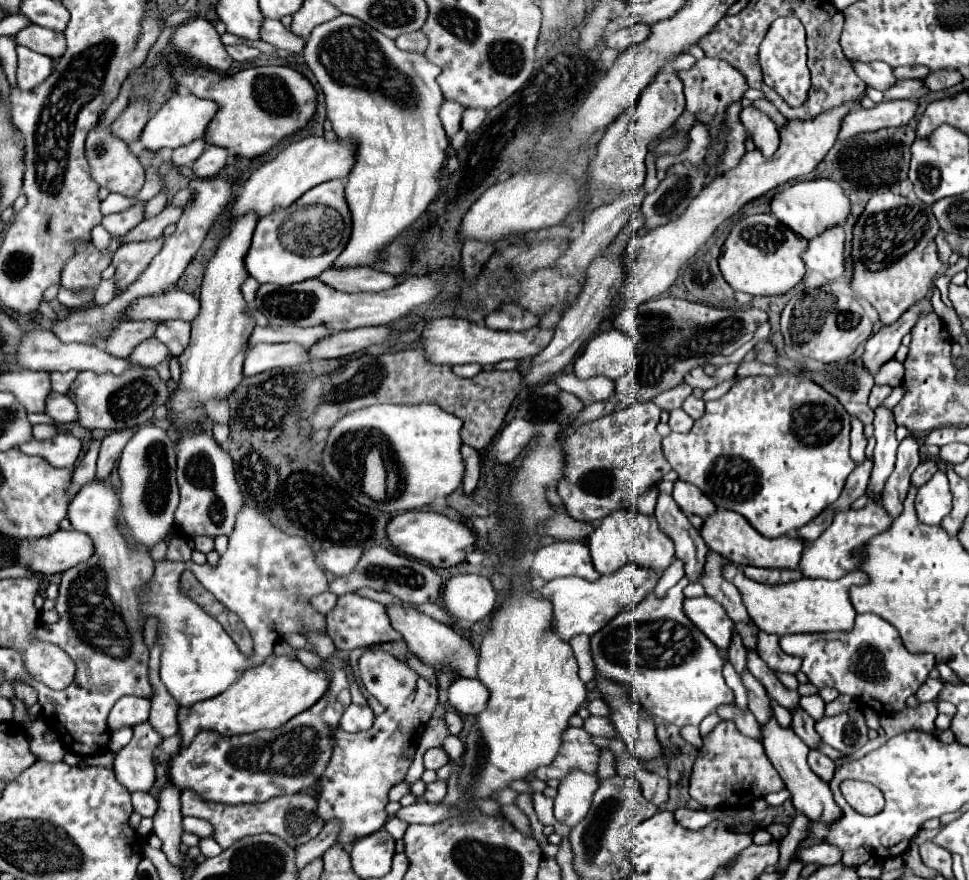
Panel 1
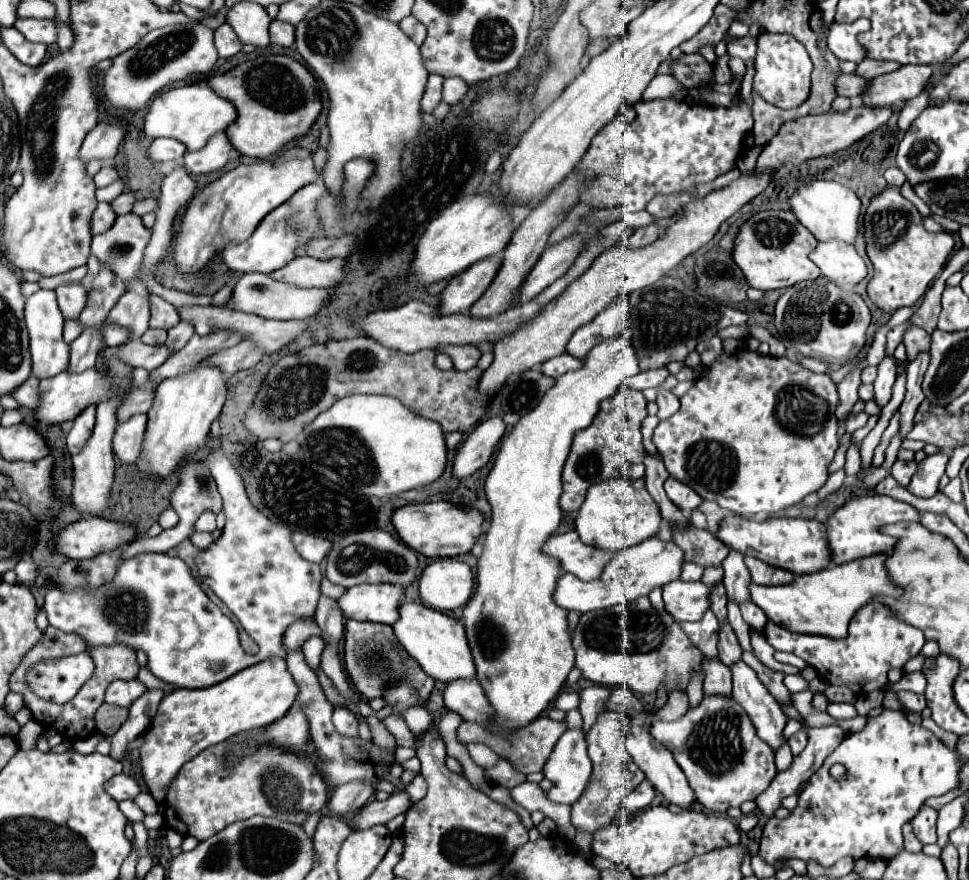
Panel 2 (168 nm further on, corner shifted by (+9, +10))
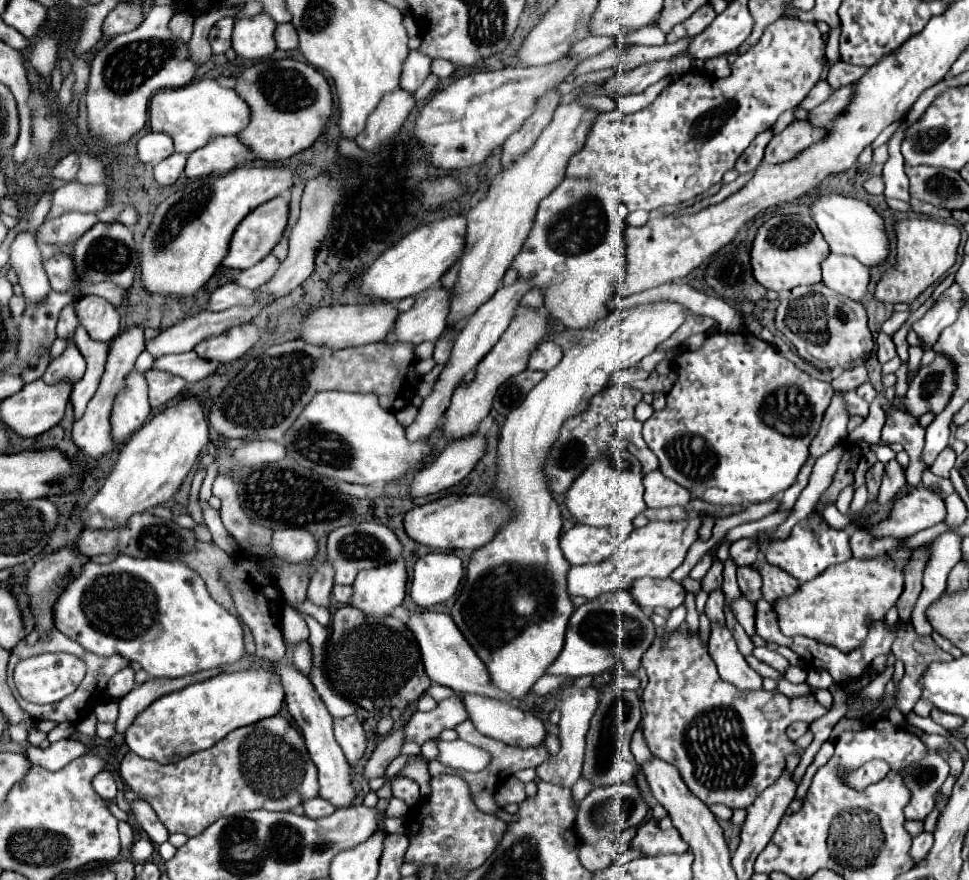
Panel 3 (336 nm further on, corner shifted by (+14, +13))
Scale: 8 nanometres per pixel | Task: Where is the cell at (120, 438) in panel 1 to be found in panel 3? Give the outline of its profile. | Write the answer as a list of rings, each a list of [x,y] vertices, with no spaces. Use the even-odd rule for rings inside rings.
[[[149,369],[145,373],[145,377],[147,377],[147,383],[149,383],[149,403],[151,403],[151,407],[159,407],[159,405],[167,403],[169,399],[179,395],[187,387],[185,379],[181,379],[173,373],[165,373],[165,371]]]

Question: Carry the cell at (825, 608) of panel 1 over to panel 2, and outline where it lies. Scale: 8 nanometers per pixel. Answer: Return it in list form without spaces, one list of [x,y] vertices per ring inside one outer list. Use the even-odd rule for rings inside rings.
[[[868,556],[846,562],[842,566],[828,566],[824,570],[796,576],[794,582],[786,586],[758,586],[750,584],[752,602],[764,610],[764,614],[778,626],[784,626],[792,632],[802,634],[820,634],[830,638],[846,638],[848,622],[854,612],[870,602],[878,594],[886,596],[900,596],[902,590],[896,588],[886,574],[884,568],[886,556]]]

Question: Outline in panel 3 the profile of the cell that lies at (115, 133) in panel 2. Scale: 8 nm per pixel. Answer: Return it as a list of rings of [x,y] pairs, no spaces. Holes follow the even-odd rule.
[[[69,153],[61,161],[57,161],[57,165],[51,169],[51,177],[63,179],[63,181],[73,181],[77,169],[79,169],[79,157],[77,157],[77,153]]]

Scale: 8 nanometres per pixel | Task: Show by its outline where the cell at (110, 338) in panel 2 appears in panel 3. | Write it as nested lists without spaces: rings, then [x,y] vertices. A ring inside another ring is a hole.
[[[81,295],[73,307],[79,323],[85,327],[91,339],[107,343],[117,337],[121,317],[115,307],[107,303],[107,299],[101,299],[97,295]]]

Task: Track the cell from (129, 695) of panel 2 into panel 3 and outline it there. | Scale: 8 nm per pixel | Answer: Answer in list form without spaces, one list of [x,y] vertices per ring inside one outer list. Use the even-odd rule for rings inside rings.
[[[131,667],[117,671],[107,683],[107,697],[109,699],[121,699],[123,695],[127,695],[135,687],[133,675],[135,675],[135,671]]]

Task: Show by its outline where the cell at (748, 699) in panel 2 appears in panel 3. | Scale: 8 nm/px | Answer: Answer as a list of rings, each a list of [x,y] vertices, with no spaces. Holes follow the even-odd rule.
[[[711,623],[711,633],[709,633],[709,655],[713,657],[719,675],[733,683],[735,687],[741,689],[757,689],[761,687],[761,675],[755,673],[745,657],[739,653],[737,643],[731,635],[731,631],[725,627],[725,623]]]

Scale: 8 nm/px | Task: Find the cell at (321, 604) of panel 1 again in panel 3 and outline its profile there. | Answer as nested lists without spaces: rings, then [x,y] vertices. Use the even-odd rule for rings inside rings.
[[[335,585],[333,587],[333,597],[335,597],[337,603],[345,603],[347,605],[351,601],[351,595],[353,595],[353,587],[351,585],[347,585],[347,587]]]

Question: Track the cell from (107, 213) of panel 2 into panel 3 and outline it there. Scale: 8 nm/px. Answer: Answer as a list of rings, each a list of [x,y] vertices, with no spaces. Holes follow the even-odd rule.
[[[65,213],[57,219],[45,221],[35,229],[35,237],[49,245],[73,245],[89,227],[97,223],[93,213]]]

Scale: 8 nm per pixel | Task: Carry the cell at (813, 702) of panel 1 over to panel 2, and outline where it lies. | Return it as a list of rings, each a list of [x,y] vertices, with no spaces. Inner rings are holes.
[[[792,674],[792,676],[784,676],[784,684],[786,684],[786,688],[792,692],[792,694],[796,694],[796,692],[804,692],[804,690],[808,690],[808,682],[800,676],[800,674]]]

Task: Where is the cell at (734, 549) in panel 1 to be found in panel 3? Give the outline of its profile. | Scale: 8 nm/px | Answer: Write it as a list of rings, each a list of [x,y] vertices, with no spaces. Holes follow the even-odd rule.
[[[811,513],[805,521],[801,521],[799,525],[793,527],[789,539],[785,541],[763,541],[761,543],[761,551],[765,553],[765,559],[777,567],[781,567],[783,571],[787,571],[789,575],[793,575],[795,579],[799,579],[801,583],[807,583],[811,579],[815,579],[817,575],[821,575],[827,567],[843,563],[847,559],[851,559],[851,549],[849,549],[849,533],[847,531],[837,531],[831,529],[821,515]]]

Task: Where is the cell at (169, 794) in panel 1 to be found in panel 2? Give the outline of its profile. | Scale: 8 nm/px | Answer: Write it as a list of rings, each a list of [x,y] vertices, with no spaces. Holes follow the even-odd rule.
[[[270,656],[238,674],[202,690],[176,688],[166,694],[158,706],[158,714],[152,720],[152,728],[146,730],[144,746],[140,748],[142,778],[158,804],[164,804],[166,792],[182,764],[192,760],[204,748],[220,744],[240,732],[250,732],[282,718],[294,704],[300,686],[292,678],[286,666],[286,658]]]

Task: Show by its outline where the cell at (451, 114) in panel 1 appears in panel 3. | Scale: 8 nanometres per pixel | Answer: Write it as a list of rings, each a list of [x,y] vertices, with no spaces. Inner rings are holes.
[[[409,51],[405,63],[403,63],[403,71],[401,71],[401,81],[399,85],[409,91],[415,93],[417,87],[425,81],[425,75],[429,75],[429,63],[431,59],[427,55],[423,55],[421,51]]]

